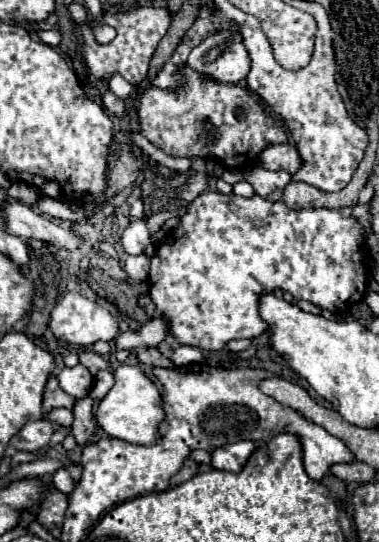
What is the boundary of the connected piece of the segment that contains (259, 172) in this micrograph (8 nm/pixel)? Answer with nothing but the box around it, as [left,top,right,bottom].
[244,166,292,202]

